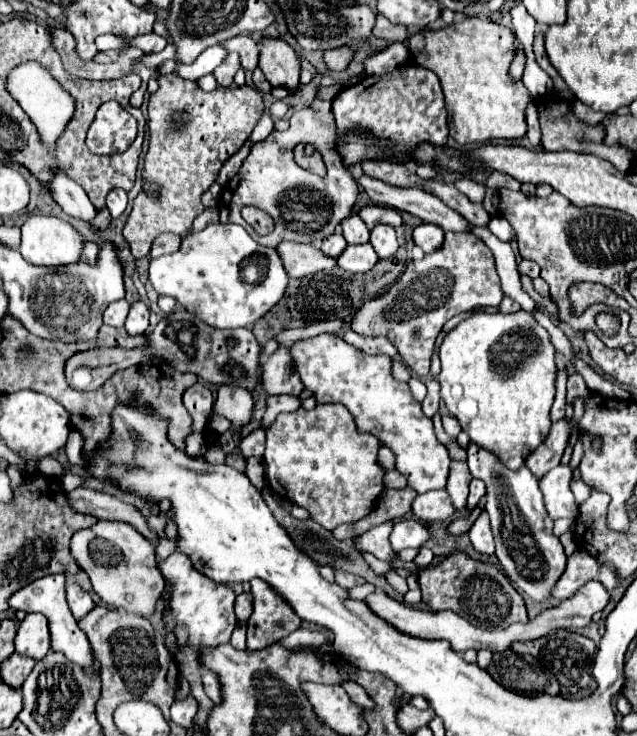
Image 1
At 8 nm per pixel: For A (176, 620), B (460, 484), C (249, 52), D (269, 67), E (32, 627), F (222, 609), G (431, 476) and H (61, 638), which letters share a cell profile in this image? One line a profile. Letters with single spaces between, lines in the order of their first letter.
A F
B
C
D
E
G
H

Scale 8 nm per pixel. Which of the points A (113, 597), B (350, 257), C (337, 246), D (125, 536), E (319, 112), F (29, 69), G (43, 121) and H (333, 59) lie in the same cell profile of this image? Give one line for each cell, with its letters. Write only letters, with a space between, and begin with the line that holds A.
A D
B
C
E
F G
H

